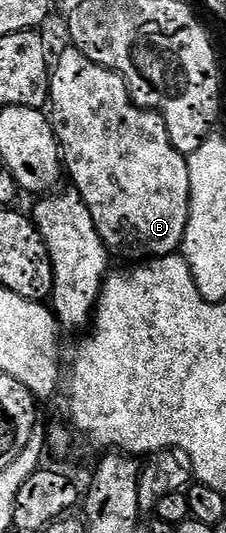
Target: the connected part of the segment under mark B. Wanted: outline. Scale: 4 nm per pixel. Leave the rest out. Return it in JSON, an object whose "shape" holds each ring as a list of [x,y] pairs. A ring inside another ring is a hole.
{"shape":[[[67,48],[60,54],[60,59],[55,59],[50,70],[50,85],[48,97],[50,99],[50,121],[52,130],[60,141],[60,153],[62,155],[62,166],[72,177],[71,185],[82,196],[86,208],[90,208],[90,216],[94,216],[94,228],[98,228],[98,236],[102,236],[104,245],[108,247],[113,255],[125,254],[128,258],[140,258],[136,260],[151,260],[153,258],[164,258],[168,254],[177,253],[184,245],[184,229],[188,223],[188,209],[190,208],[190,172],[188,171],[188,159],[185,155],[178,153],[168,138],[168,130],[164,126],[158,114],[137,106],[132,100],[132,93],[128,91],[128,85],[122,80],[120,74],[113,70],[107,70],[104,66],[94,64],[81,50]]]}

